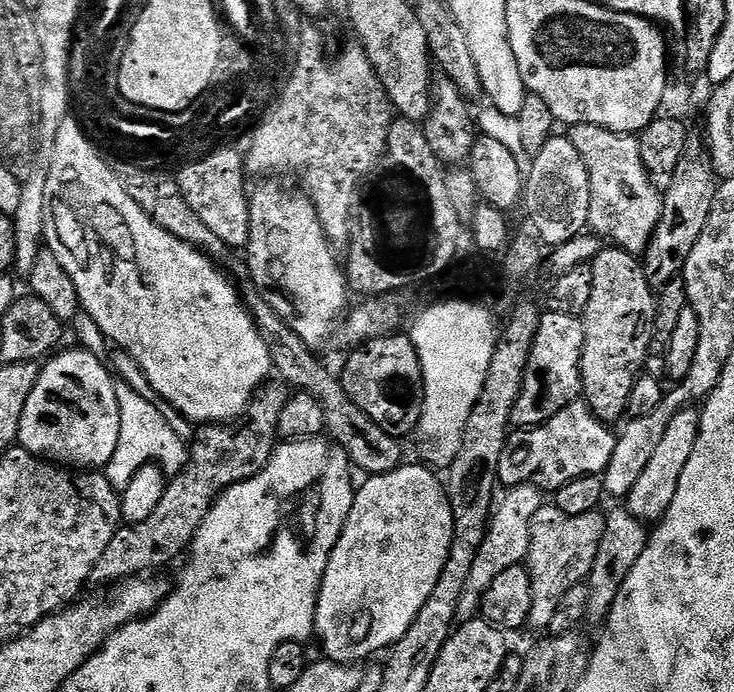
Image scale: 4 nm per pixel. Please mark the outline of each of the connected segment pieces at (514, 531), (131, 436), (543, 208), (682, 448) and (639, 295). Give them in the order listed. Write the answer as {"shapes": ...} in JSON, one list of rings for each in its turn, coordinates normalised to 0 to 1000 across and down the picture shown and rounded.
{"shapes":[[[[707,699],[688,710],[684,721],[674,730],[670,750],[665,753],[665,770],[654,790],[651,806],[646,806],[646,819],[640,824],[640,835],[635,835],[635,853],[629,858],[629,870],[624,870],[623,892],[628,897],[642,896],[654,884],[654,868],[659,855],[684,829],[684,824],[695,824],[695,818],[714,815],[722,795],[725,756],[733,737],[743,733],[743,712],[728,699]]],[[[163,552],[158,556],[161,592],[163,594],[163,626],[161,646],[155,649],[155,662],[144,672],[147,695],[161,708],[177,702],[177,691],[193,679],[193,673],[208,668],[217,671],[226,685],[238,685],[251,678],[259,663],[257,643],[237,621],[232,621],[232,610],[221,604],[217,588],[200,572],[184,566],[176,555]]],[[[755,194],[738,211],[738,217],[723,227],[722,238],[717,249],[717,276],[711,285],[713,293],[719,293],[722,321],[733,327],[743,353],[756,355],[777,350],[777,344],[797,340],[804,315],[804,251],[798,246],[796,225],[782,211],[782,205],[772,195]]],[[[947,588],[932,590],[918,601],[918,610],[907,621],[901,642],[895,646],[891,662],[886,662],[886,673],[869,691],[864,708],[853,720],[857,740],[879,754],[896,754],[913,737],[913,725],[918,725],[918,714],[924,710],[924,697],[929,691],[929,679],[935,679],[935,668],[940,668],[940,656],[946,656],[946,639],[951,639],[954,626],[954,595]]],[[[838,355],[819,357],[815,368],[804,379],[809,396],[809,426],[804,442],[798,442],[793,458],[796,465],[796,504],[790,519],[790,559],[793,572],[804,592],[824,613],[838,614],[838,607],[849,608],[856,594],[858,564],[864,552],[877,538],[877,525],[888,506],[888,487],[894,484],[895,423],[880,402],[877,383],[862,366]]]]}

